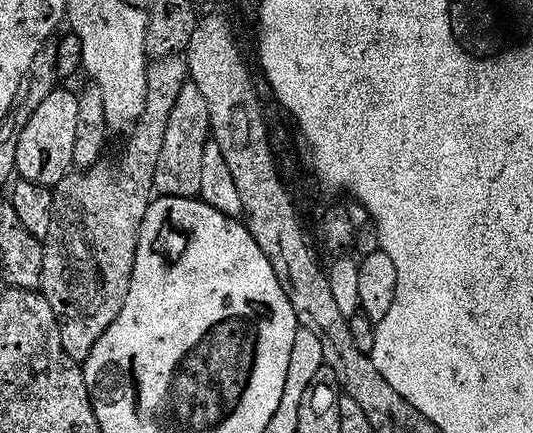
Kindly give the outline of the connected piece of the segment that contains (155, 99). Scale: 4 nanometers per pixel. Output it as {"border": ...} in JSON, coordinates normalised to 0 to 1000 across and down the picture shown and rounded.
{"border":[[[345,132],[304,134],[280,152],[280,229],[257,289],[240,312],[242,330],[227,356],[220,395],[176,388],[158,397],[131,400],[99,439],[99,492],[103,520],[88,559],[88,584],[81,591],[81,647],[75,677],[96,702],[109,744],[120,808],[152,841],[165,831],[184,785],[199,771],[201,758],[231,721],[246,665],[257,566],[265,552],[265,520],[291,457],[291,413],[302,356],[310,346],[310,309],[317,303],[317,277],[334,252],[332,226],[356,187],[355,145]]]}

